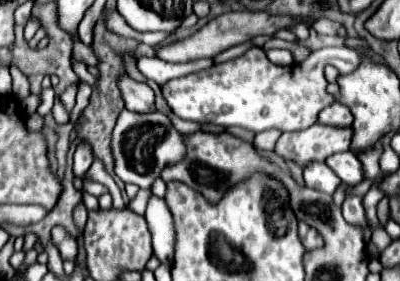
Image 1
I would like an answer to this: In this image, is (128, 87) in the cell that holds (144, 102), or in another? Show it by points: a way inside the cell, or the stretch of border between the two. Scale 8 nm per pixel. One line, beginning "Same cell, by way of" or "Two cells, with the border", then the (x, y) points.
Same cell, by way of (133, 99)

